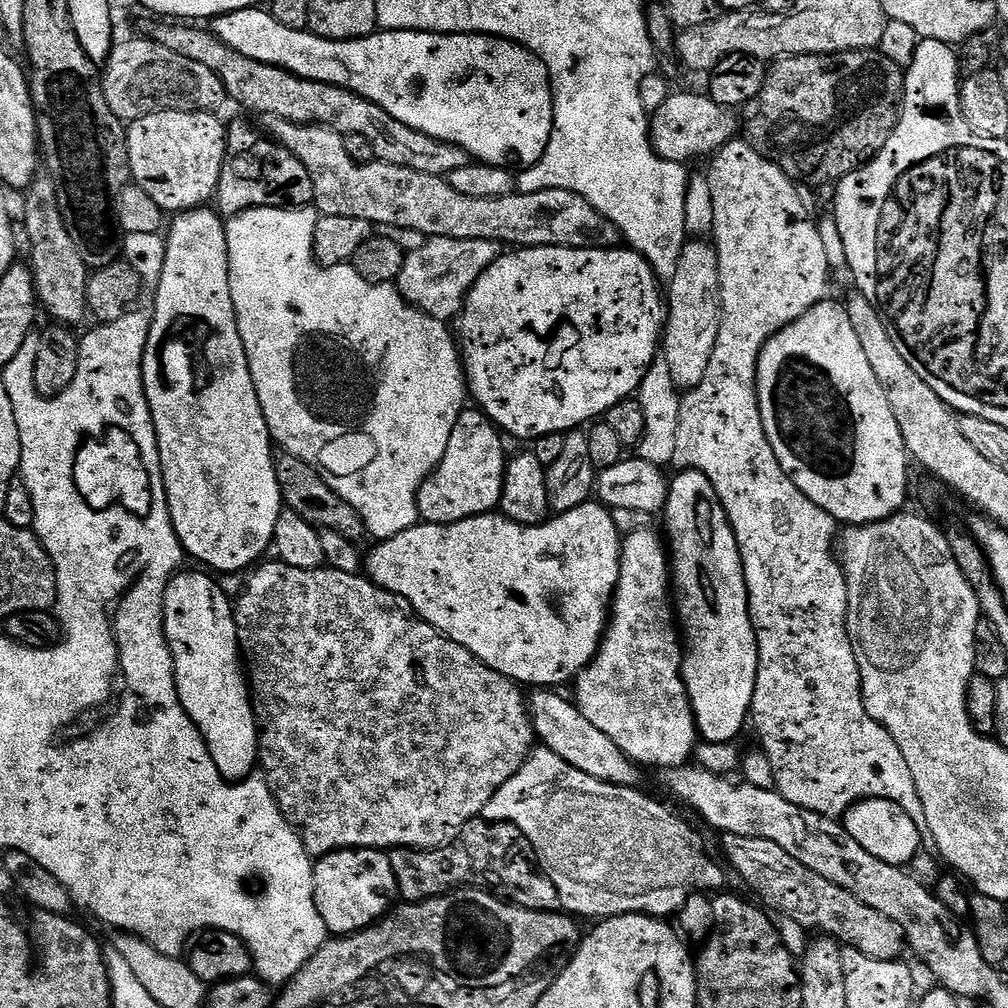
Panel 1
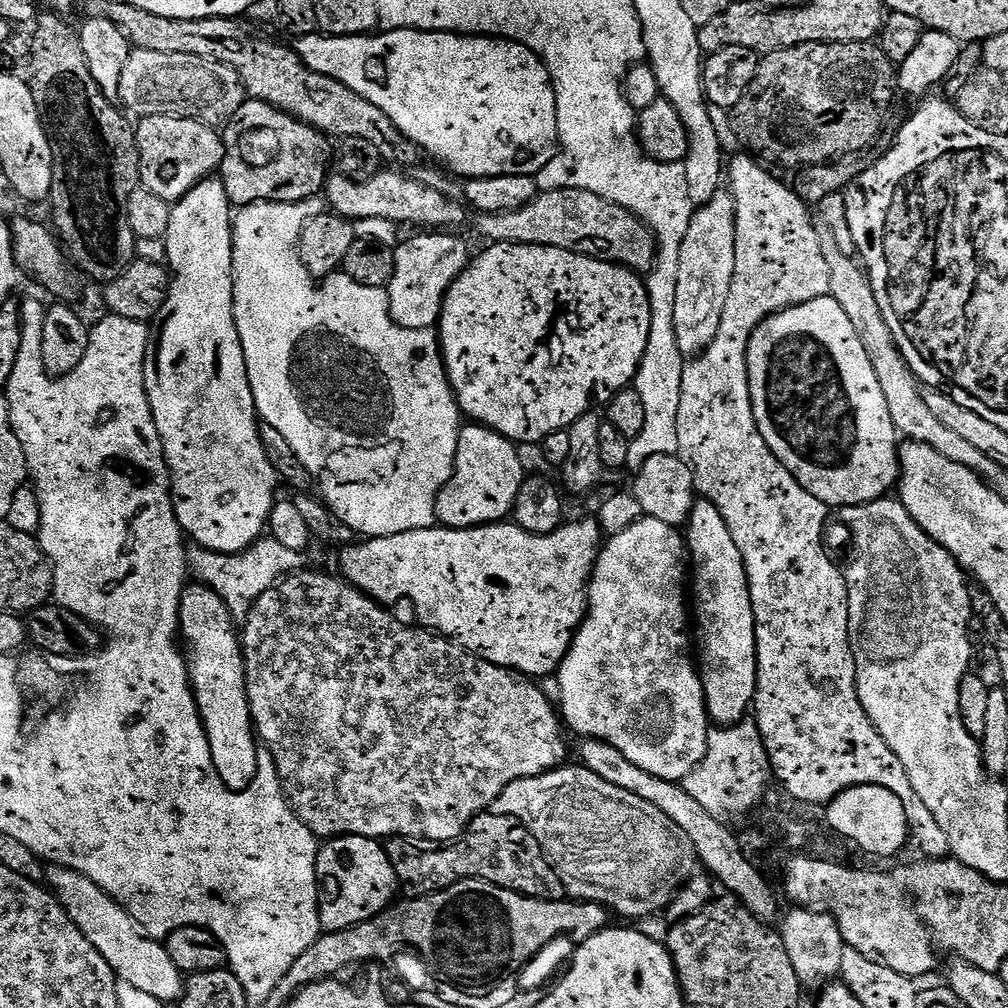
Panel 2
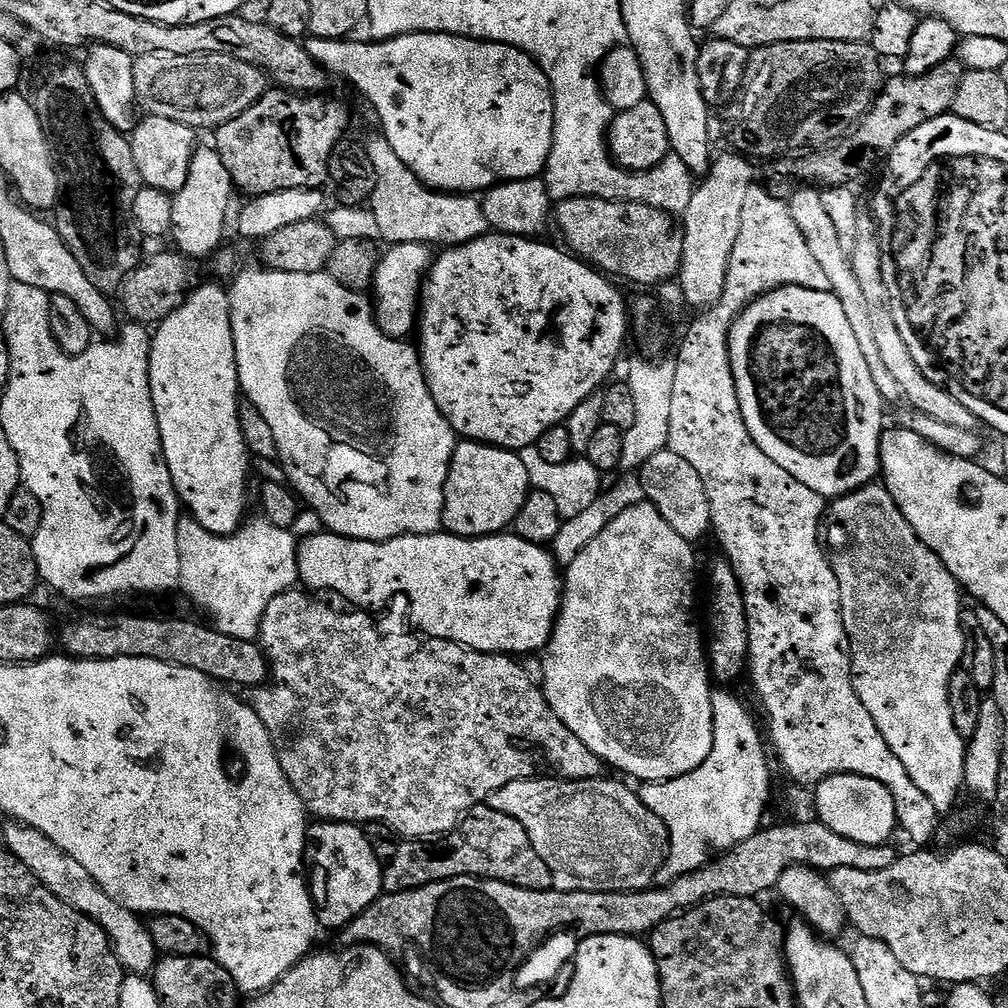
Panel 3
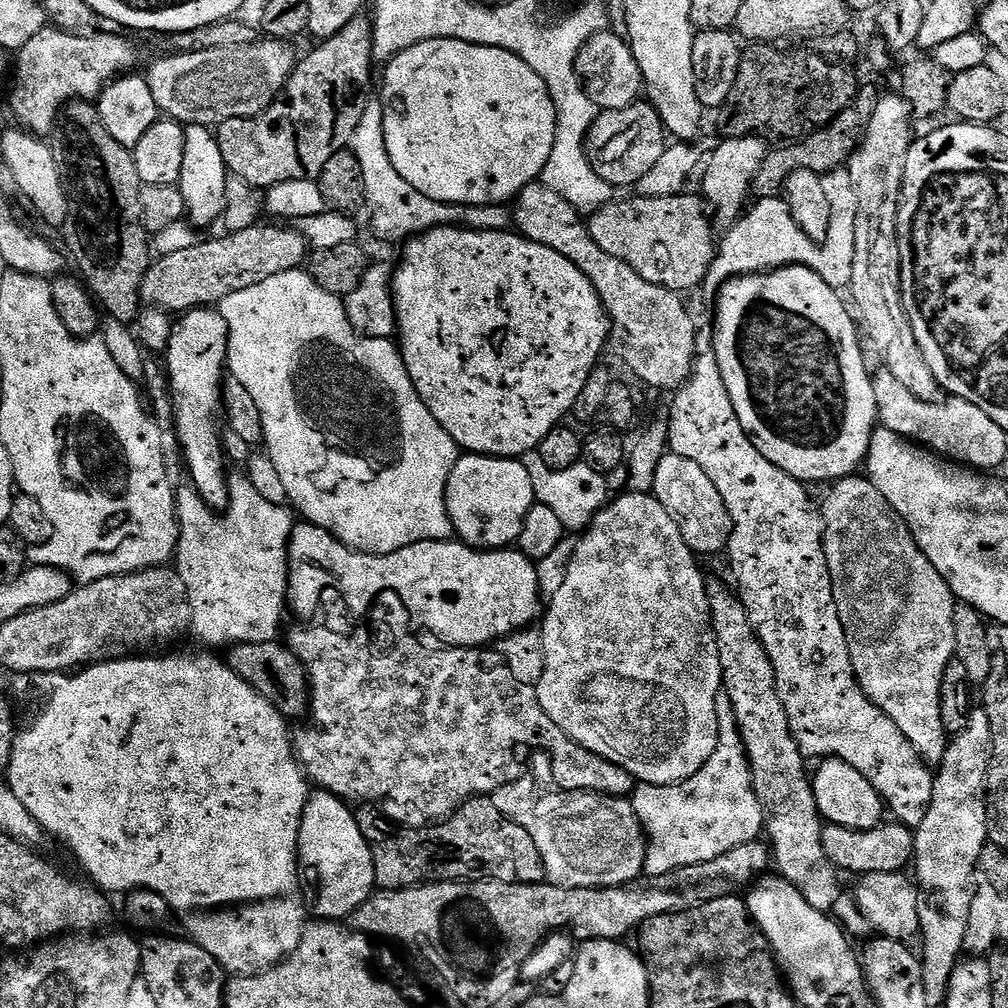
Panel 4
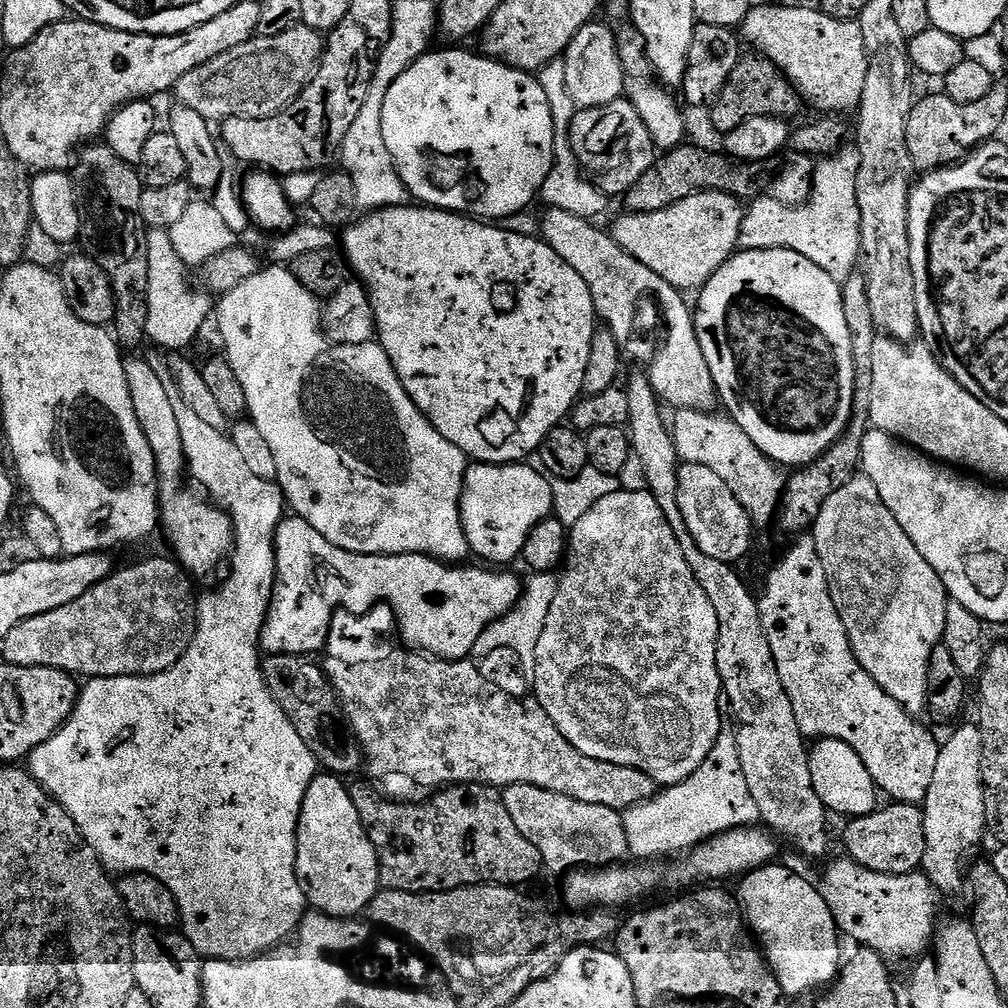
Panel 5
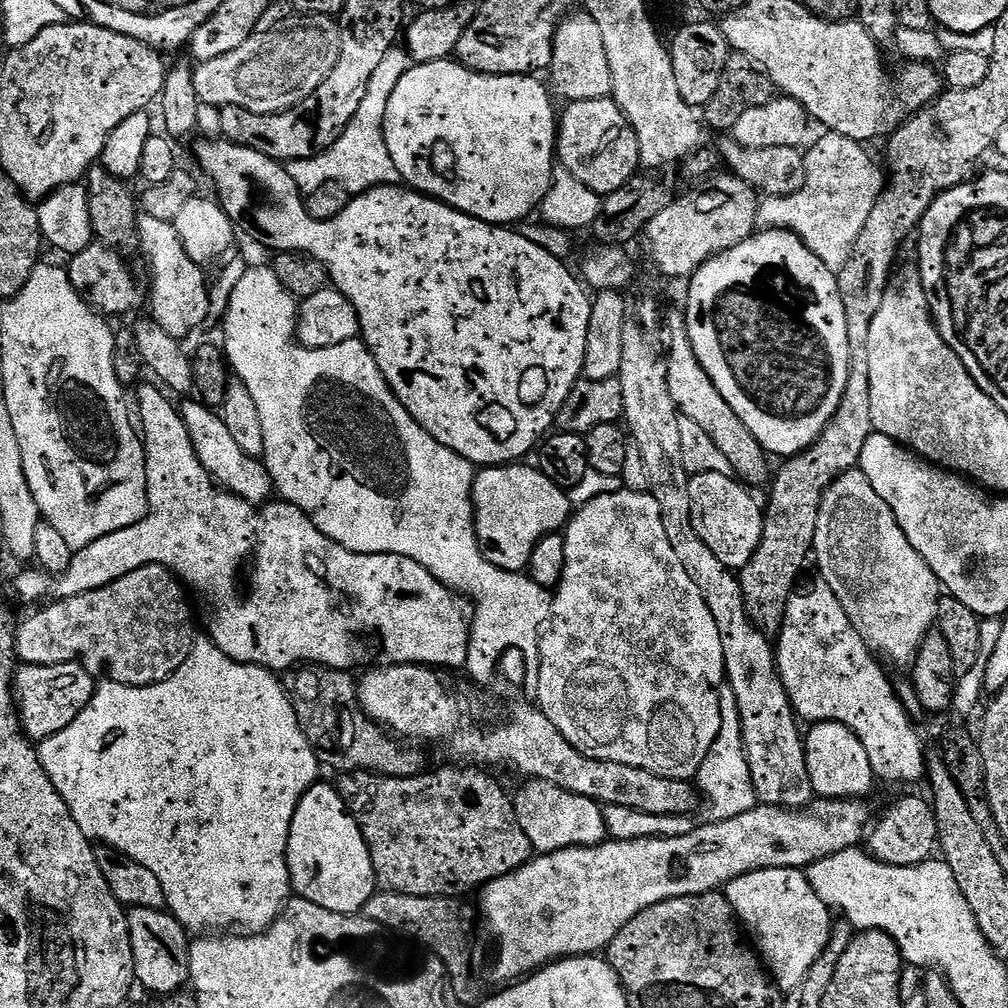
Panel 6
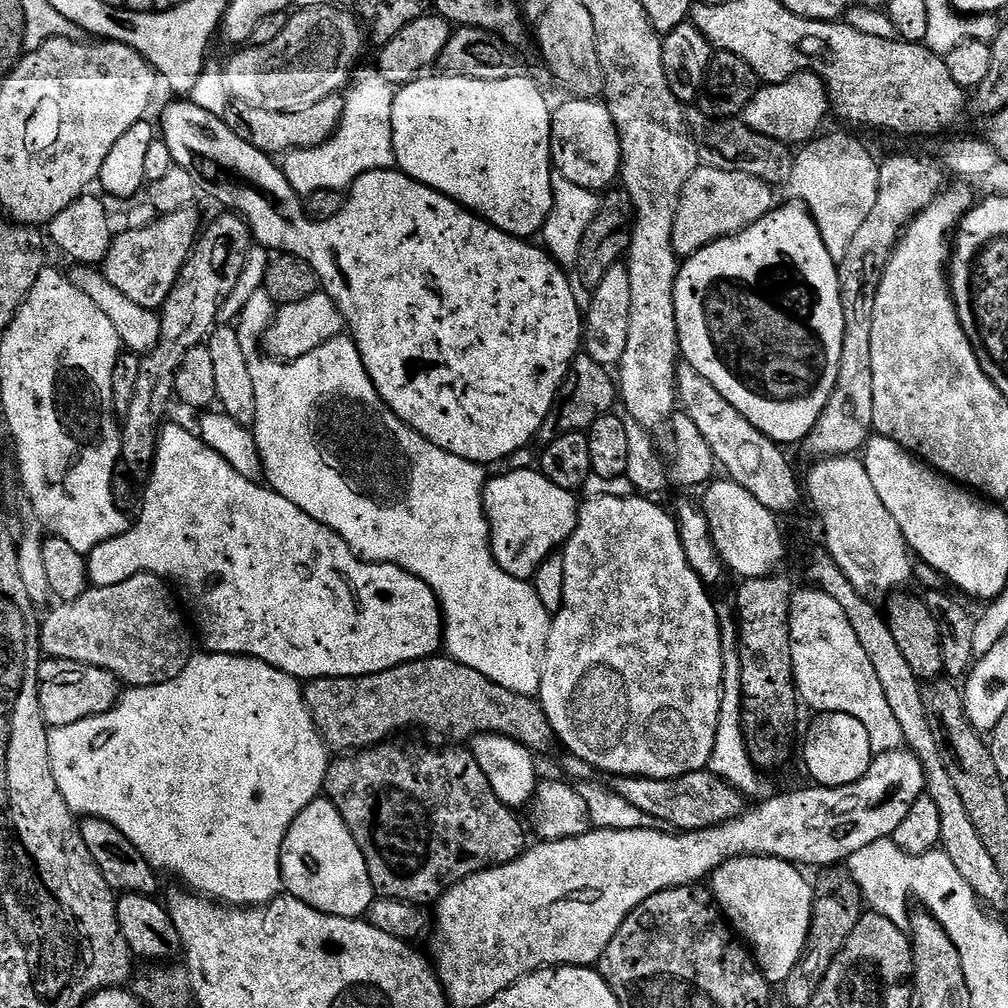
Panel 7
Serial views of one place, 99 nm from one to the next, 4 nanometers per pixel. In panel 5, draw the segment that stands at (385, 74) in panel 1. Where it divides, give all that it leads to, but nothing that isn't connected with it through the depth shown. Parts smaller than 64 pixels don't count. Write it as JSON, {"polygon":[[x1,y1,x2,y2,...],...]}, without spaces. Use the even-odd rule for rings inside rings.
{"polygon":[[444,46,441,52,429,50,418,57,414,63,390,86,386,94,386,106,382,106,382,138,386,142,386,150,390,150,392,161,396,163,398,174,409,193,416,196,421,205,430,208,442,208,445,212,463,214,469,218,479,218,484,222,504,222,507,216,516,216,523,208,532,204,532,199,539,197,544,190,544,183,550,174,552,164,556,160,554,138,556,127,550,114,550,102,546,102,546,90,539,79,531,72,523,72,517,68,506,66,502,62,492,60,489,56,476,52,463,52,460,46]]}

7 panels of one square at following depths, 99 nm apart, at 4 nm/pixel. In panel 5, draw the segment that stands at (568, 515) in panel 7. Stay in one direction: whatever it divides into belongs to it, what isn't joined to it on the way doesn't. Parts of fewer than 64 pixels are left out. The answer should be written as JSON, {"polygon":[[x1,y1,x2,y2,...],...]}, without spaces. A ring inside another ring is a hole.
{"polygon":[[527,462,515,464,481,464,473,463,464,475,464,485,460,495,460,517,462,530,466,534,469,553,473,557,481,556,481,561,492,566,508,566,511,560,521,559,526,538,530,538,530,530,538,526,538,522,549,519,553,515,552,487,543,471,536,471]]}

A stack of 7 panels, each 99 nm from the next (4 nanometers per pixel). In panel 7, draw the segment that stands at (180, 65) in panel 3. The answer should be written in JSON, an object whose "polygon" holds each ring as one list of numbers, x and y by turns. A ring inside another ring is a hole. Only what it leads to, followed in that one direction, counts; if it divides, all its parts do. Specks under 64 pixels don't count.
{"polygon":[[300,8,289,15,286,30,282,30,282,34,274,38,274,42,252,44,233,51,236,53,229,58,228,65,223,65,222,68,232,99,250,102,250,106,258,106,258,110,293,112,307,110,314,106,314,102,322,102,322,98,337,95,349,83,348,75,364,48,364,40,366,44,366,32,365,36,363,32,365,29,361,21,355,15,352,17,352,14,342,8]]}

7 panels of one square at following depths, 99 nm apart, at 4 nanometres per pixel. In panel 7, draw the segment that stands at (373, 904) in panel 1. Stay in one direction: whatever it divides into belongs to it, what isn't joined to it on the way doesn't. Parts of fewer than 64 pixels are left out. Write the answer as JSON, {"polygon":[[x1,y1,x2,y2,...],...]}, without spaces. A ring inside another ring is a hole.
{"polygon":[[327,798,310,802,306,810,294,818,282,842,280,873,287,895,306,902,306,906,322,914,358,920,367,917,373,900,377,899,366,858,362,850,358,850,350,826,346,826,342,814,338,814,338,806]]}

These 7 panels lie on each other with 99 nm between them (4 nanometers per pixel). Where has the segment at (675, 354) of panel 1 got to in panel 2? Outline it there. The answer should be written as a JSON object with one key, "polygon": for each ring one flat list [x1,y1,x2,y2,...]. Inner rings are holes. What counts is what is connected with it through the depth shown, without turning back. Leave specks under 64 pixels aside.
{"polygon":[[721,190,714,198,710,198,708,204,701,204,695,209,690,218,690,230,686,230,686,239,682,242,682,255,678,261,678,295,674,301,674,338,678,342,678,350,685,358,695,358,708,349,710,342,714,340,714,334,718,334,718,325,722,322,722,310,726,310,726,298,730,298,730,282,734,274,734,242,736,241,736,207,734,198,727,191]]}

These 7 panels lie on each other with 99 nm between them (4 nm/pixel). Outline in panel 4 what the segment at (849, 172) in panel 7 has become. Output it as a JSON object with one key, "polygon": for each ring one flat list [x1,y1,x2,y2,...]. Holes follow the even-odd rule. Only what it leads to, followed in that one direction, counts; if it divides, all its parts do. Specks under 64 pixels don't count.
{"polygon":[[757,199,741,215,740,219,723,233,718,244,716,256,712,259,710,270,706,274,702,285,702,293,708,302,715,301,721,288,728,280,735,276,751,276,757,272,771,272,773,268,785,268,791,264,801,264,814,270,822,277,831,288,844,290,852,282,852,257,844,254,839,260,832,256,828,246,821,246,812,240,794,222,788,205,779,199],[756,203,756,205,754,205],[753,207,753,208,752,208],[752,208,752,209,751,209]]}

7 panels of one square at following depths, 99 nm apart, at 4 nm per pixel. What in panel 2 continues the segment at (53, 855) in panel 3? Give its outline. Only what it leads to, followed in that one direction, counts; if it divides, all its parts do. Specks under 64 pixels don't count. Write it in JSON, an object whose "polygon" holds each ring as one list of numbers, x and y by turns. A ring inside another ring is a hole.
{"polygon":[[49,867,46,884,82,934,106,958,119,982,134,986,134,990,142,990,142,994,150,994,150,998,158,998,164,1006,168,1006,171,1000,172,1003,179,1001,184,993,185,973,174,966,174,958,170,958,167,947,155,940,138,918,131,916,117,900,110,898,110,894,73,868]]}

